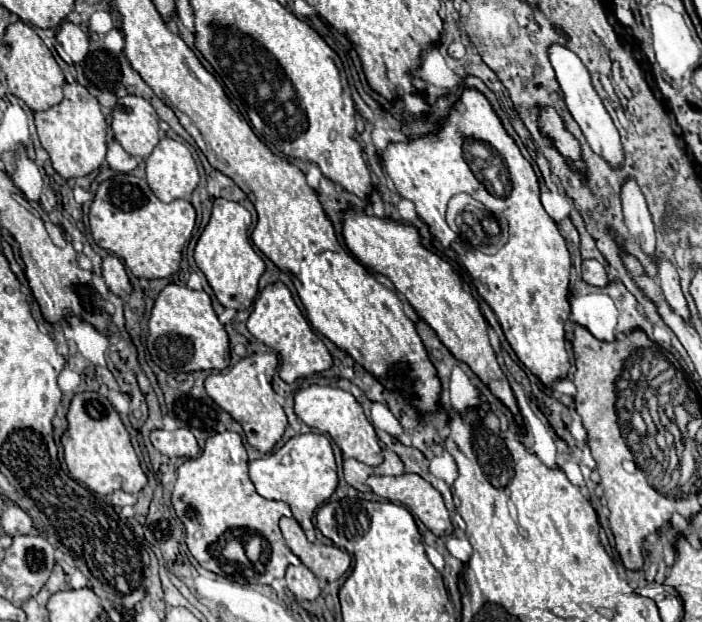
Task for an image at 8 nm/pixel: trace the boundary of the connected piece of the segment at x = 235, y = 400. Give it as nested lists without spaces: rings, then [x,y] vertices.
[[[255,353],[243,357],[231,369],[223,373],[211,373],[205,379],[205,389],[209,397],[243,427],[249,445],[253,445],[261,453],[271,453],[287,427],[287,415],[283,407],[277,403],[275,391],[271,387],[271,379],[273,373],[277,371],[277,363],[279,359],[275,353],[261,353],[261,355]]]

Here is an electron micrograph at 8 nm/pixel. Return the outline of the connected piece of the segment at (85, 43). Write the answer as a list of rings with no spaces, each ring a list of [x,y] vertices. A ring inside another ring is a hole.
[[[65,21],[61,29],[57,31],[57,41],[63,47],[63,51],[73,59],[73,63],[79,63],[85,59],[89,51],[89,39],[87,35],[73,23]]]

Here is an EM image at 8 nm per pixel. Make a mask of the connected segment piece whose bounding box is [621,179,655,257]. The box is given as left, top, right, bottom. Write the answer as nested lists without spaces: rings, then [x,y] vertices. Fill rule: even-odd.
[[[625,179],[625,183],[621,185],[621,201],[623,201],[625,225],[629,227],[631,235],[637,239],[641,249],[653,257],[655,255],[653,221],[645,197],[641,193],[641,187],[637,185],[635,179]]]

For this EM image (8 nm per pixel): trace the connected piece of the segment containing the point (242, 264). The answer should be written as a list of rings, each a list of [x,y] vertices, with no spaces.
[[[215,199],[211,219],[195,247],[195,263],[205,273],[207,283],[211,285],[217,301],[223,307],[231,307],[237,311],[247,309],[253,303],[257,295],[259,277],[265,271],[263,259],[251,247],[249,225],[251,215],[243,205],[229,199]]]

